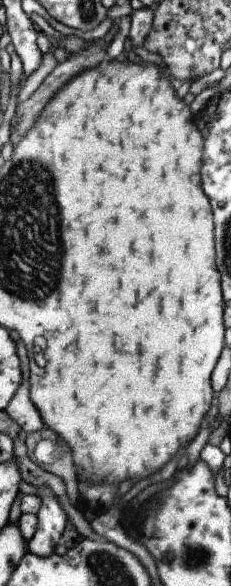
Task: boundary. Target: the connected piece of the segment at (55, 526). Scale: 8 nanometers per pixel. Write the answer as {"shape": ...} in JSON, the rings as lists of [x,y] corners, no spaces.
{"shape":[[[42,484],[34,487],[36,489],[34,496],[40,498],[38,500],[40,504],[34,514],[37,520],[36,531],[27,542],[26,551],[40,558],[46,558],[48,554],[53,554],[54,545],[63,534],[67,517],[48,486]]]}

